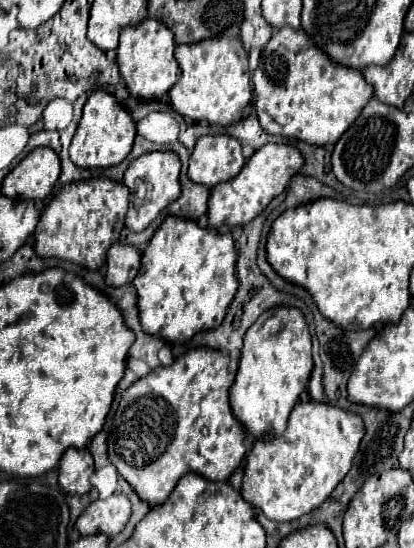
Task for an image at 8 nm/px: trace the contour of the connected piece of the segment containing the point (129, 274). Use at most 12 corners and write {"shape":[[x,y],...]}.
{"shape":[[125,243],[107,251],[105,283],[131,285],[139,271],[139,251]]}

